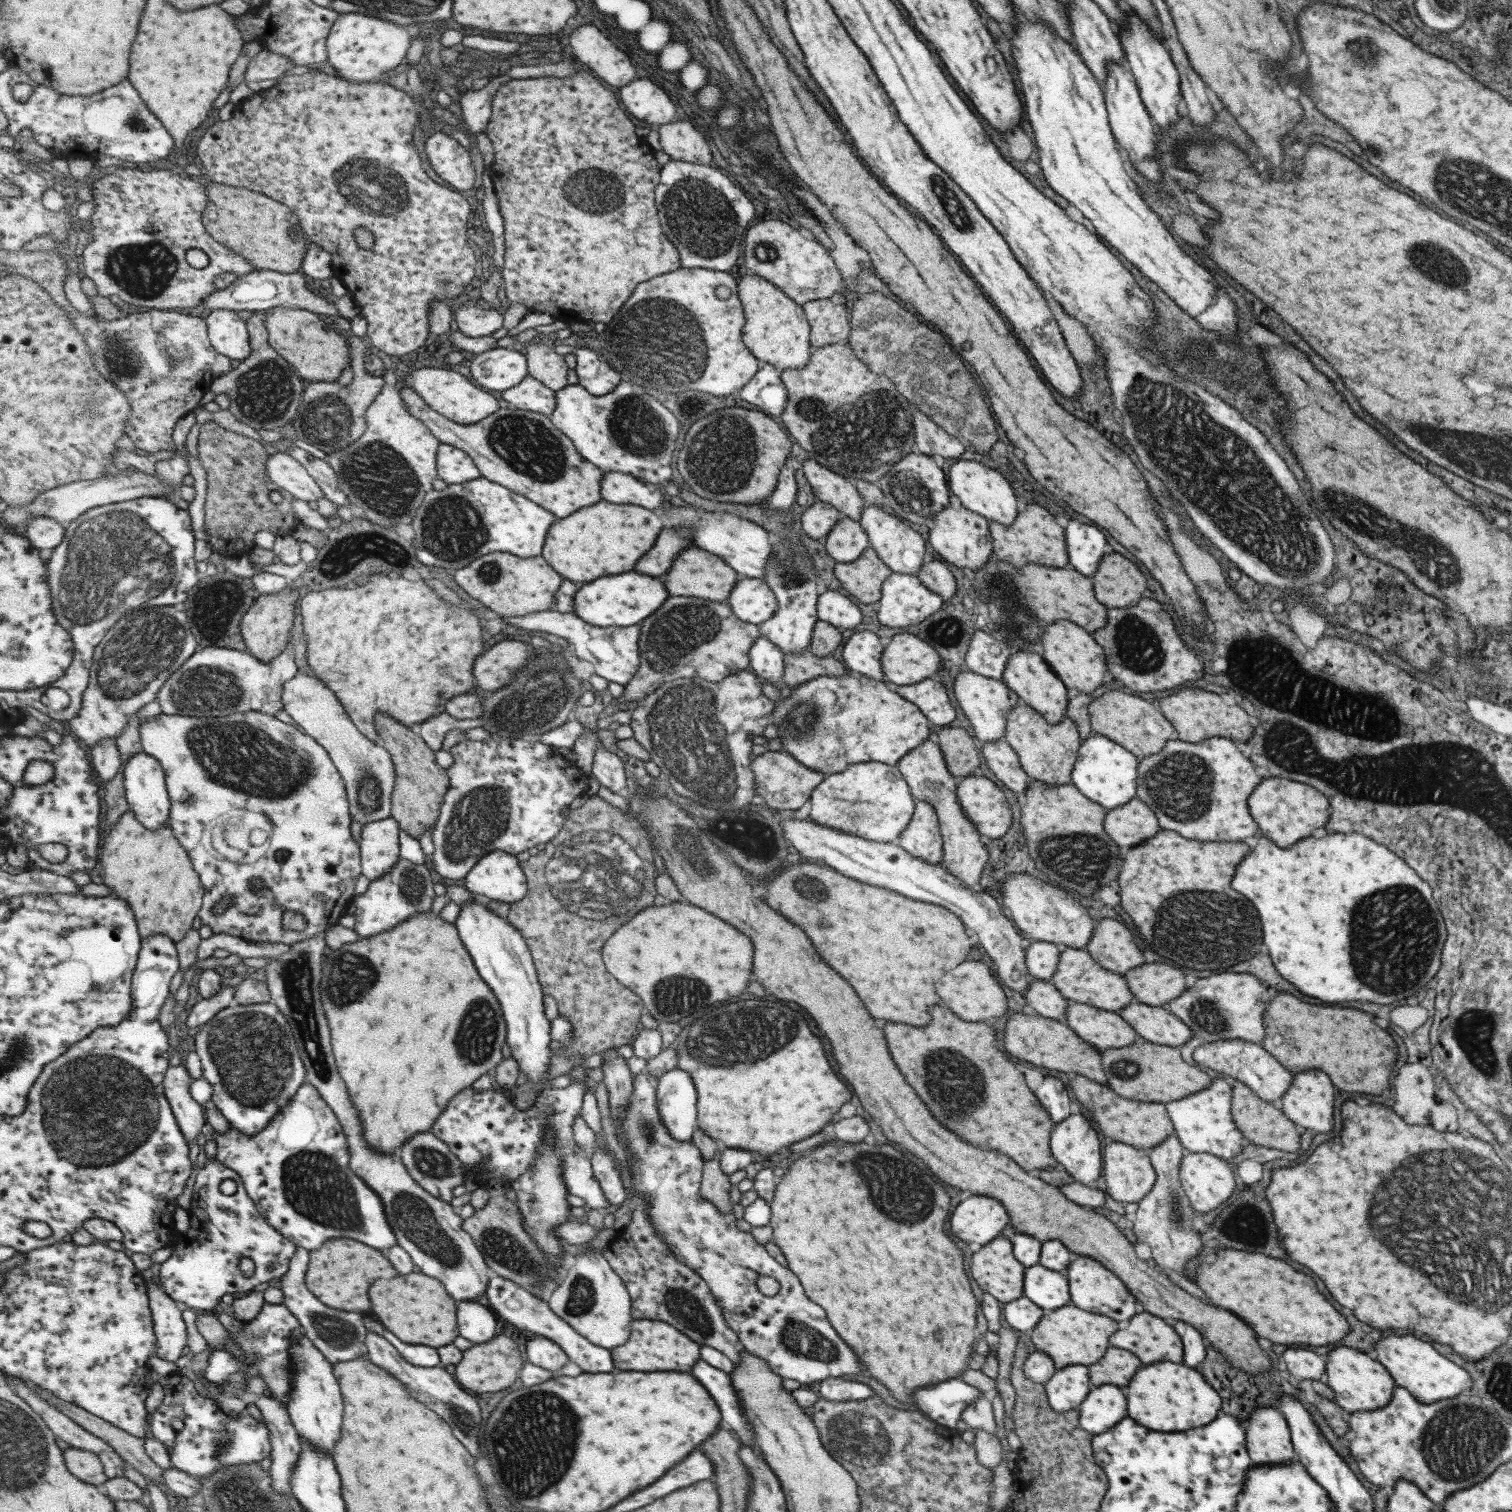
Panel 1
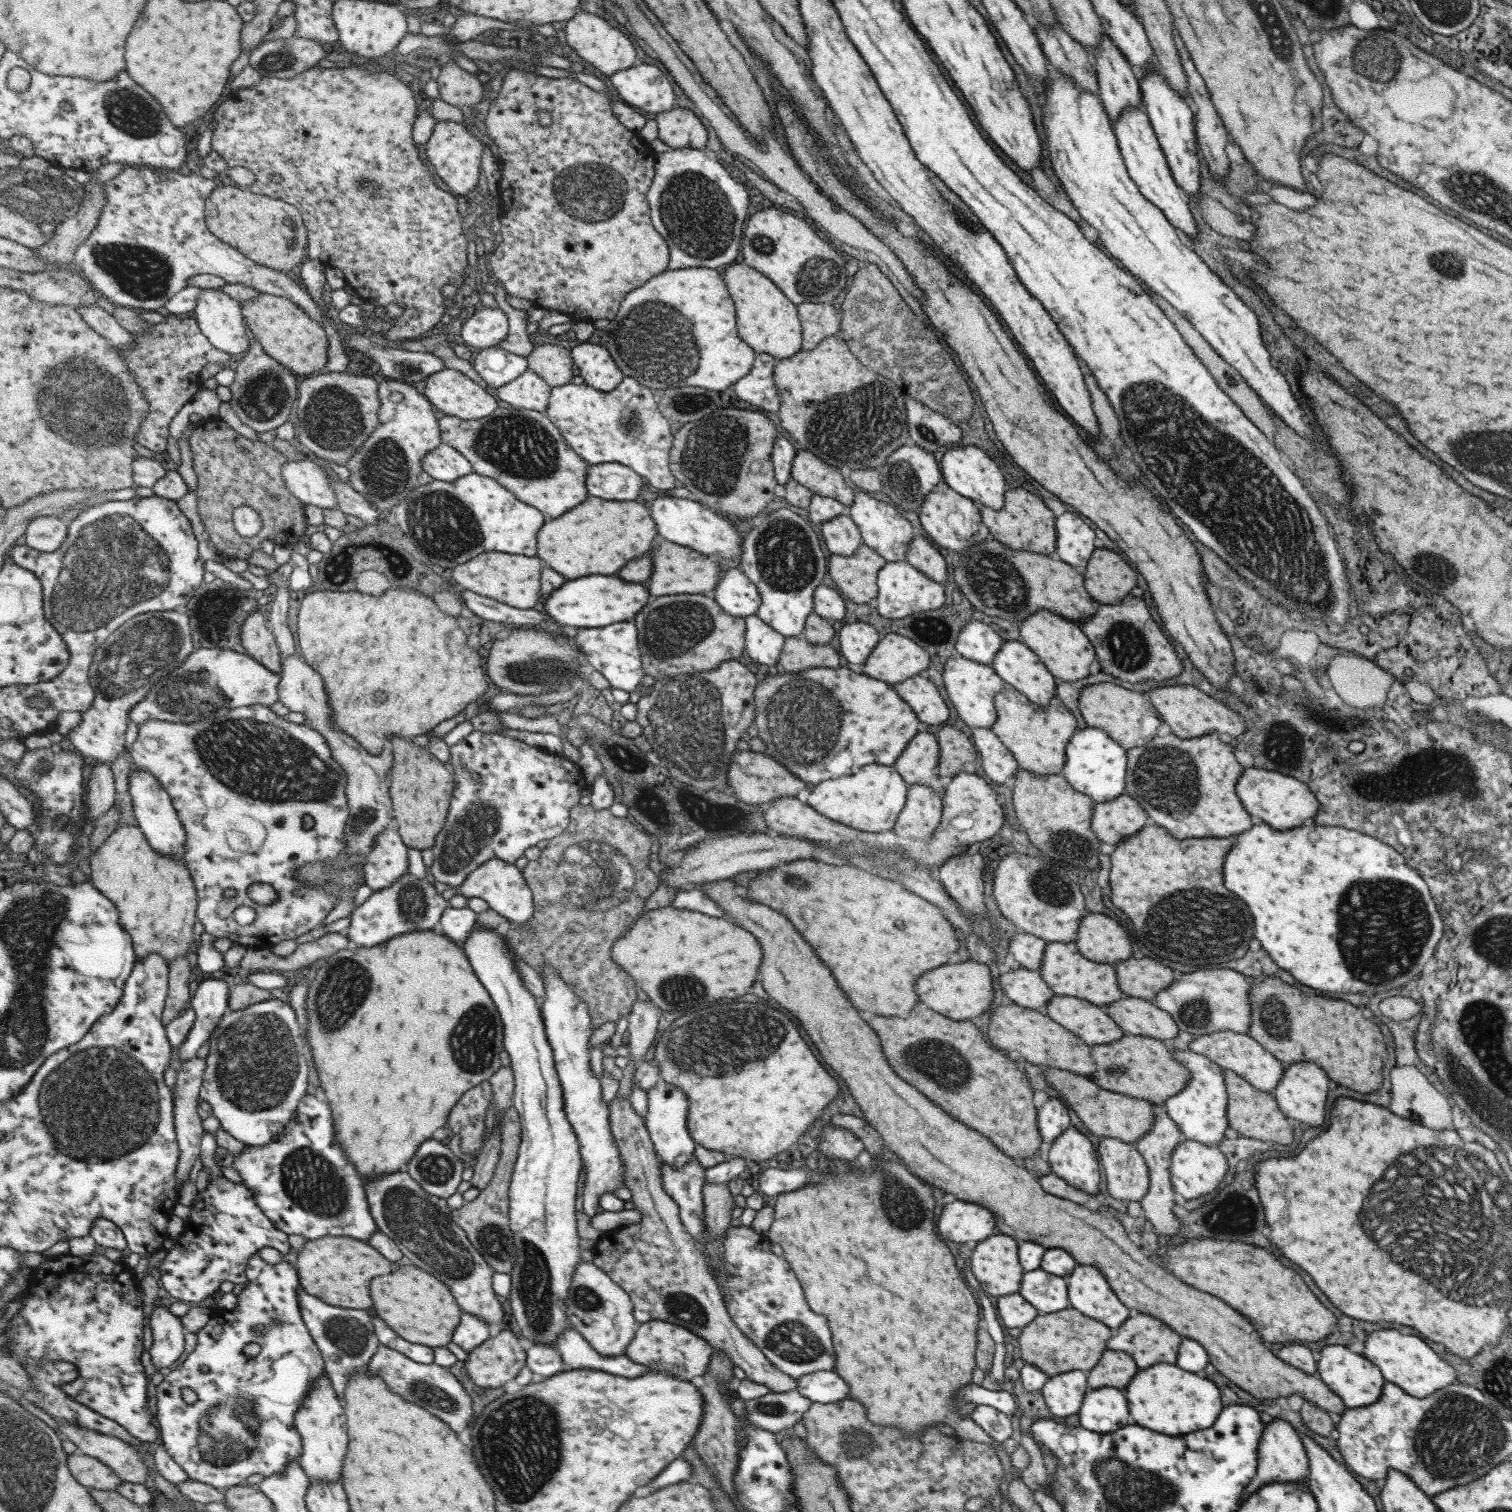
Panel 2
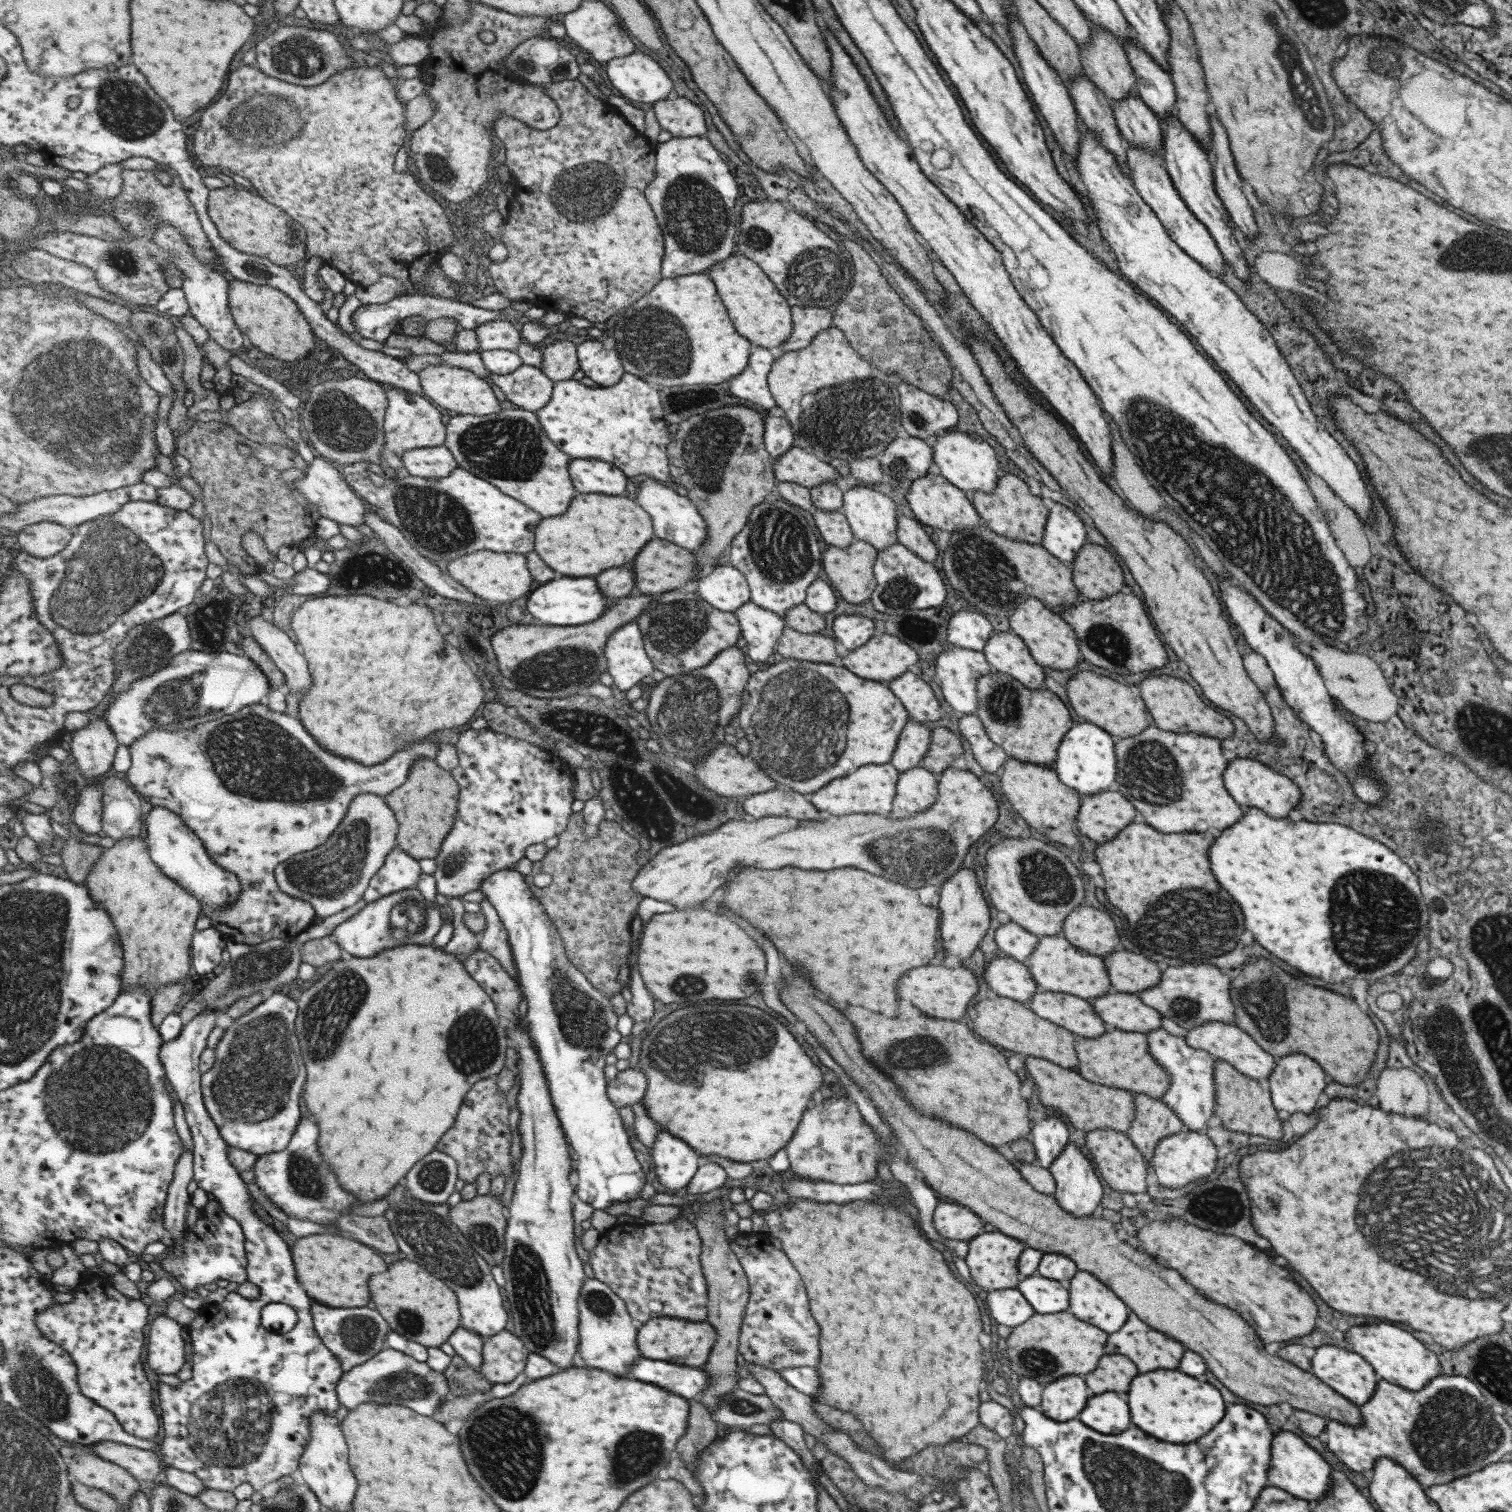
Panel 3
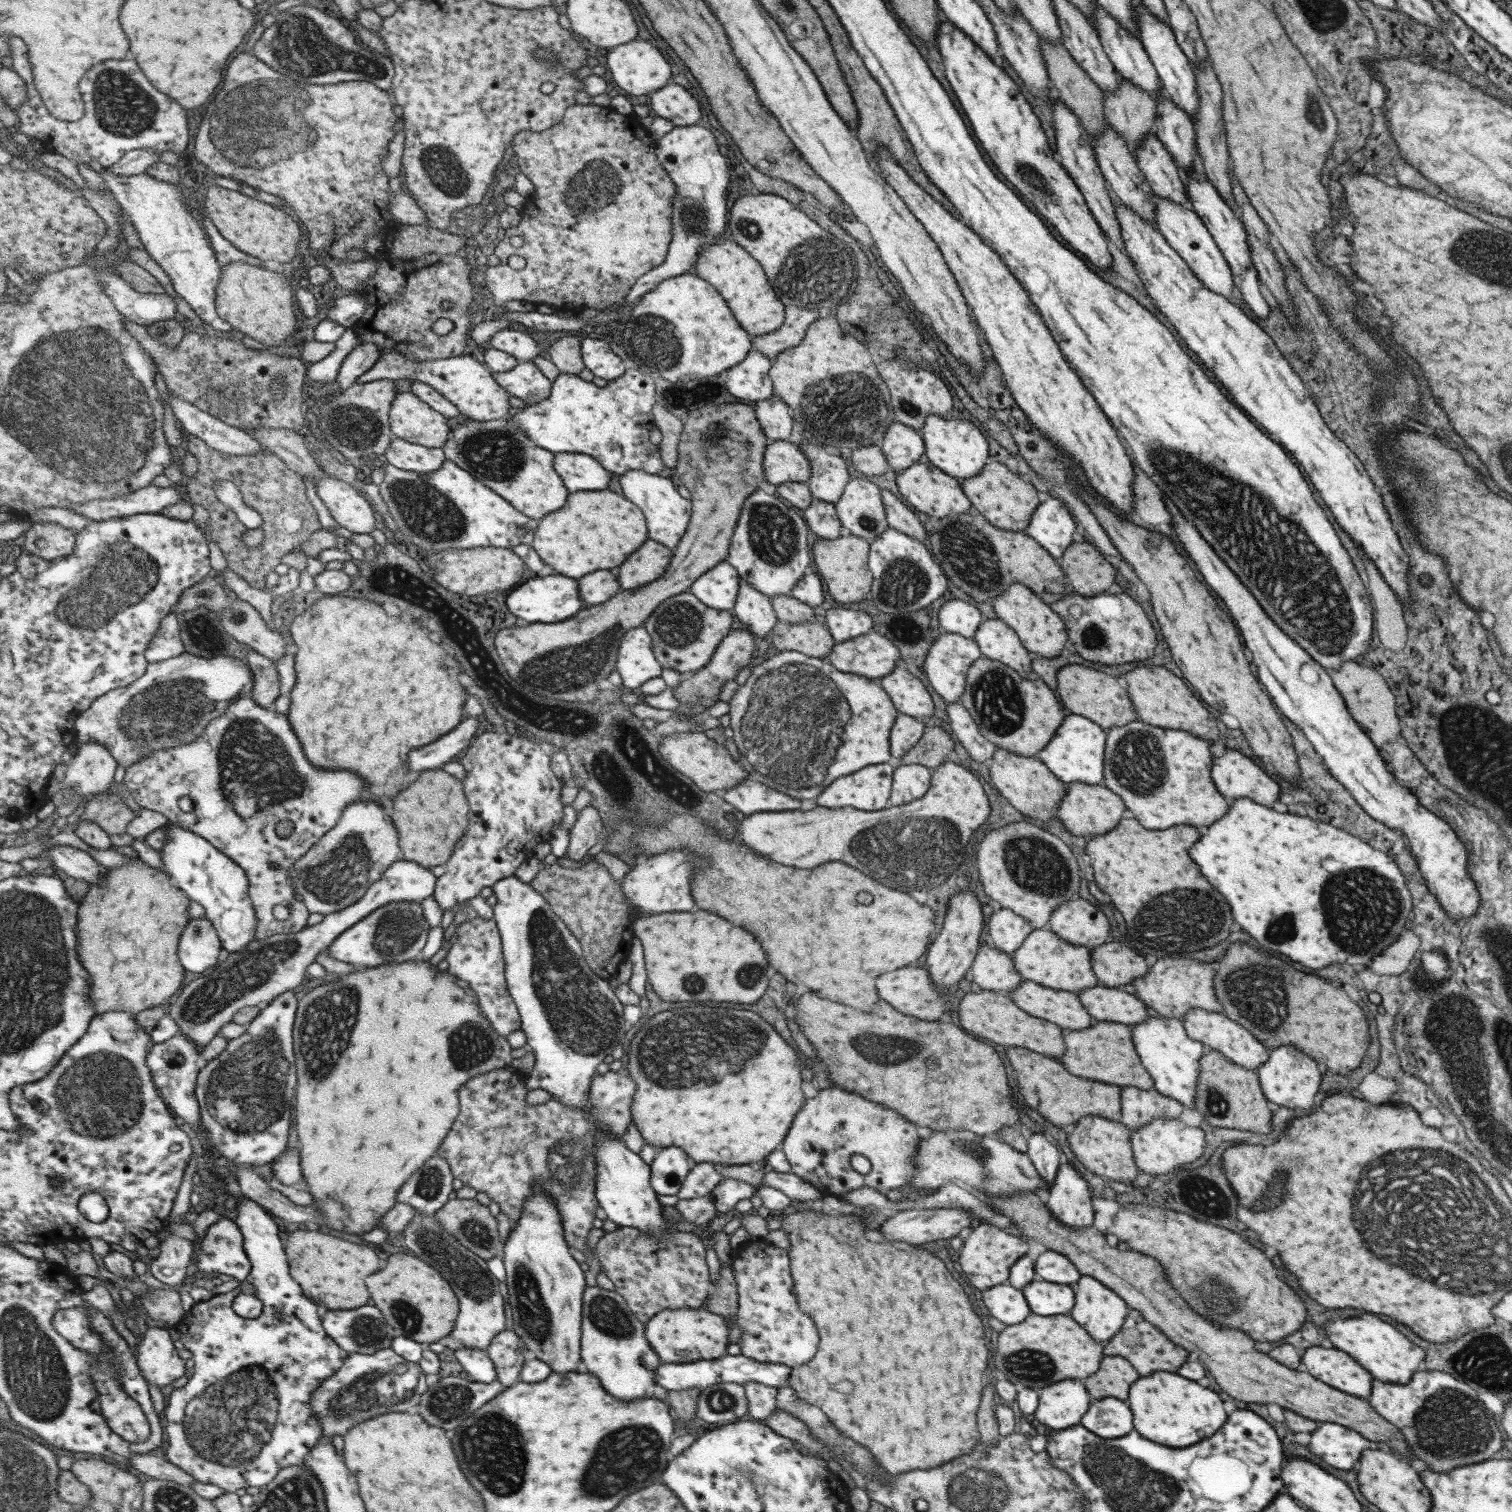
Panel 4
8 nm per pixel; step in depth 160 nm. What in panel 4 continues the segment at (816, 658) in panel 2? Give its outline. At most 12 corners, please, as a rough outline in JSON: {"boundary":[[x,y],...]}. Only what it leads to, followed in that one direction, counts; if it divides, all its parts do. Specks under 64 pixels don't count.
{"boundary":[[813,618],[776,621],[768,634],[778,652],[827,658],[835,643]]}

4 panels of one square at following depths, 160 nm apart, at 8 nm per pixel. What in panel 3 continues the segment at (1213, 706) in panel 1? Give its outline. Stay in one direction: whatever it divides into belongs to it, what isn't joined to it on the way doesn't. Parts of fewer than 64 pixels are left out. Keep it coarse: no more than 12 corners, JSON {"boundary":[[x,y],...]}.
{"boundary":[[1151,676],[1137,684],[1157,728],[1220,740],[1229,718],[1187,682]]}

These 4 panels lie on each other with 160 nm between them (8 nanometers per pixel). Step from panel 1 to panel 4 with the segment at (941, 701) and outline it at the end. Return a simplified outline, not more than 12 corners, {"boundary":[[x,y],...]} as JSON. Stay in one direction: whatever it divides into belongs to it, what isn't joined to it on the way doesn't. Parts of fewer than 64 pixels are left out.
{"boundary":[[896,667],[876,680],[898,713],[933,715],[925,686]]}

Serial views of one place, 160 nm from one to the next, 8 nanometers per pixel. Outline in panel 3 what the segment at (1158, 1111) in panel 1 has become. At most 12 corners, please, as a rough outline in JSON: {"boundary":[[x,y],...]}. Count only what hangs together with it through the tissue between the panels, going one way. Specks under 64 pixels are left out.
{"boundary":[[1041,1058],[1025,1068],[1041,1104],[1084,1133],[1123,1134],[1132,1093],[1095,1084]]}

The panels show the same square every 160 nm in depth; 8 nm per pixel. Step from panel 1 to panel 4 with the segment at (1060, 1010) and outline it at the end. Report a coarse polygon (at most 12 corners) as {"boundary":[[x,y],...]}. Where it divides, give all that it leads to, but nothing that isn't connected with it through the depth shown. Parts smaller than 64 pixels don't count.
{"boundary":[[978,947],[970,980],[1007,994],[1022,982],[1010,954]]}

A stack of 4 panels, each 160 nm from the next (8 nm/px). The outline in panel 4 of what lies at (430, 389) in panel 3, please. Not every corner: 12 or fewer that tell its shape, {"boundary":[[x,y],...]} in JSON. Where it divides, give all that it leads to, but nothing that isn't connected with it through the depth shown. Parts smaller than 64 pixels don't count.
{"boundary":[[475,352],[417,361],[383,353],[357,380],[426,382],[466,417],[514,412],[510,394]]}

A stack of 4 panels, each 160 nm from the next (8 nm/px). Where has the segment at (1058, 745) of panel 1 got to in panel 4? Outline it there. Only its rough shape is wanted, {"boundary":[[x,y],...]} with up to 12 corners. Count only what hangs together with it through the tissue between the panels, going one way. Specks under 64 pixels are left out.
{"boundary":[[982,656],[958,702],[998,748],[1035,756],[1066,713],[1034,676]]}

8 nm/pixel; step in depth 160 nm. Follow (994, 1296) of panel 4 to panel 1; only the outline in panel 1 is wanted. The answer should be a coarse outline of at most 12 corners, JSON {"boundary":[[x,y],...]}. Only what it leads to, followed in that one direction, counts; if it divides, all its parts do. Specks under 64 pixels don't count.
{"boundary":[[1023,1296],[1003,1305],[1005,1322],[1031,1331],[1042,1309]]}

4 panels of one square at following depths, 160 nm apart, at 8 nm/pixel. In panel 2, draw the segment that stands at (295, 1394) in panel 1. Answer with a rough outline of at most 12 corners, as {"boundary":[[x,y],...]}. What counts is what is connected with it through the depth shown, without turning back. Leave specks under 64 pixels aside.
{"boundary":[[325,1374],[297,1412],[310,1484],[341,1480],[346,1407]]}

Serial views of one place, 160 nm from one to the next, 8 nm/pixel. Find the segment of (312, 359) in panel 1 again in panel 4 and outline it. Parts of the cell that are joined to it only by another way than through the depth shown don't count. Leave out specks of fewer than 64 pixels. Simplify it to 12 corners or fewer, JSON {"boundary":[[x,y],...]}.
{"boundary":[[222,267],[218,314],[239,335],[281,347],[297,332],[281,273]]}

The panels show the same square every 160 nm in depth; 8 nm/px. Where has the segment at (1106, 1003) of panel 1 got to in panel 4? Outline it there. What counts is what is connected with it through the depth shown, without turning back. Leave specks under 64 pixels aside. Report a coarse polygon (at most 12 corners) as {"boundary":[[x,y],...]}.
{"boundary":[[1033,929],[1010,957],[1022,980],[1078,994],[1090,951]]}

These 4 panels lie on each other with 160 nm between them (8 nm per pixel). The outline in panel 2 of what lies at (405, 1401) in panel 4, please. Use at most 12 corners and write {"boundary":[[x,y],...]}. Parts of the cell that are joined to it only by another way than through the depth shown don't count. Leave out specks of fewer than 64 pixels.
{"boundary":[[379,1345],[369,1364],[395,1394],[425,1406],[455,1432],[473,1398],[437,1363]]}

